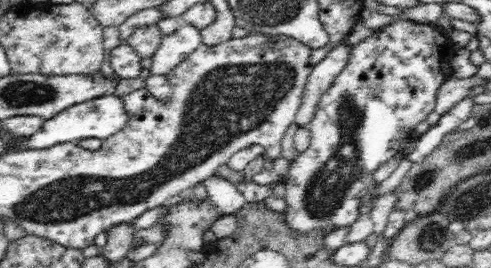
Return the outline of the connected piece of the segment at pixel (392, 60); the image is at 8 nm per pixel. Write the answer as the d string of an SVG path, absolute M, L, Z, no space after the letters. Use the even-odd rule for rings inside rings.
M400 17L374 30L366 39L351 46L347 64L333 79L331 86L320 96L313 120L307 125L309 132L311 132L310 146L290 162L287 176L284 178L285 196L282 199L285 201L285 205L287 205L284 211L284 220L287 229L291 229L295 234L304 236L317 231L330 233L331 231L340 229L349 229L355 224L359 217L359 210L363 205L364 198L374 188L373 174L375 174L377 168L381 164L385 164L385 161L391 159L392 156L399 153L403 140L415 133L417 124L425 121L427 114L435 110L435 92L445 82L445 79L449 78L451 72L449 63L456 52L456 45L446 37L446 34L437 31L434 28L434 24L426 25L416 23L409 19L401 19Z

